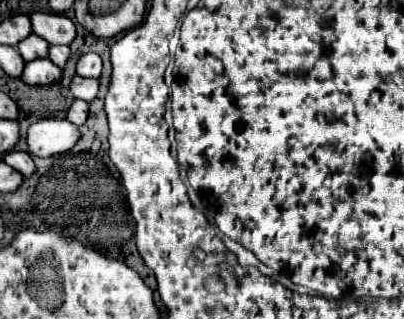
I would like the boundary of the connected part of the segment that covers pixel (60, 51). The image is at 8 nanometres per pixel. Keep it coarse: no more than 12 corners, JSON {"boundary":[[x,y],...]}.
{"boundary":[[50,46],[50,60],[64,68],[70,46]]}

